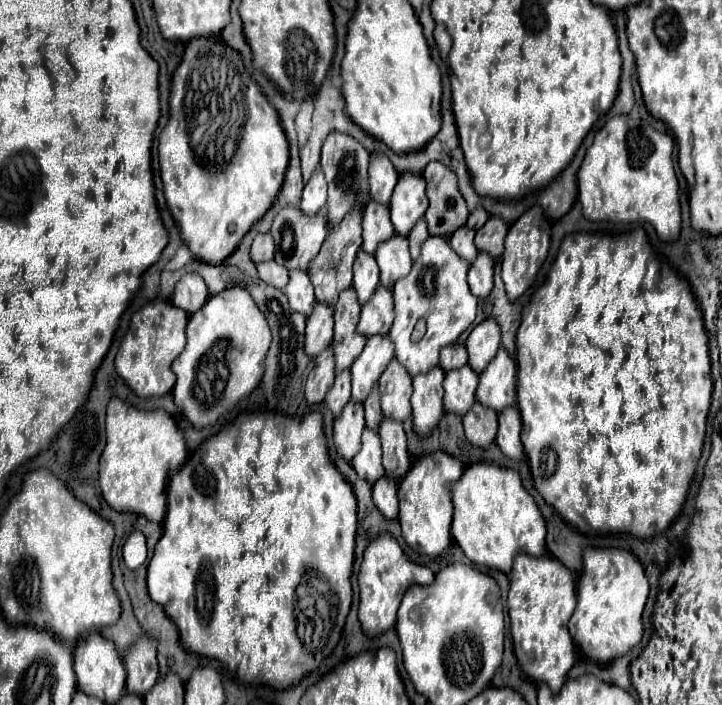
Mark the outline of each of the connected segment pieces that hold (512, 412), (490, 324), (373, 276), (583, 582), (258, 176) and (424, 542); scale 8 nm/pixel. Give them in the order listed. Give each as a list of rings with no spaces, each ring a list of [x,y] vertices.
[[[508,407],[502,413],[498,413],[498,435],[496,435],[496,443],[502,449],[502,453],[514,461],[524,459],[524,449],[522,449],[522,441],[520,441],[520,413],[516,407]]]
[[[486,319],[474,327],[470,337],[466,339],[468,349],[468,365],[478,373],[496,357],[500,349],[500,325],[494,319]]]
[[[358,251],[356,263],[354,263],[354,289],[358,293],[358,301],[364,305],[380,285],[380,271],[376,265],[376,259],[368,253]]]
[[[588,547],[584,551],[584,569],[578,581],[578,603],[568,623],[574,643],[586,657],[598,663],[608,663],[616,657],[626,655],[636,643],[640,643],[642,611],[648,599],[648,579],[642,563],[622,549],[598,549]]]
[[[212,37],[194,39],[186,45],[184,57],[172,77],[170,119],[162,129],[158,151],[164,195],[180,235],[200,261],[212,265],[228,259],[236,251],[240,239],[272,207],[288,169],[288,139],[278,111],[248,75],[240,53]]]
[[[436,451],[428,457],[418,459],[410,473],[400,483],[398,499],[400,499],[400,515],[398,521],[402,525],[402,535],[406,543],[428,557],[440,555],[450,547],[450,525],[452,525],[452,499],[450,499],[450,483],[462,477],[462,463],[444,451]]]

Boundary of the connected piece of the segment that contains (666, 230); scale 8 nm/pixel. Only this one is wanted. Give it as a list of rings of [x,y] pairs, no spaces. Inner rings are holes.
[[[628,115],[612,117],[594,137],[578,171],[578,199],[590,221],[648,221],[660,241],[672,243],[680,237],[682,215],[678,179],[672,165],[674,143],[666,133],[644,129]]]

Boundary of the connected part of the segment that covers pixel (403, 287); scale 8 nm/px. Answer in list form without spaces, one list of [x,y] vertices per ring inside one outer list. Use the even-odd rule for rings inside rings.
[[[428,237],[428,241],[422,245],[422,257],[414,261],[412,271],[400,281],[396,281],[392,289],[396,303],[396,319],[390,329],[390,341],[396,347],[396,359],[408,369],[410,377],[426,373],[426,369],[438,365],[440,349],[450,343],[456,343],[458,337],[476,319],[478,299],[468,289],[468,267],[470,263],[462,261],[454,253],[446,237]],[[418,319],[426,321],[426,333],[422,335],[422,339],[414,341],[412,331]]]

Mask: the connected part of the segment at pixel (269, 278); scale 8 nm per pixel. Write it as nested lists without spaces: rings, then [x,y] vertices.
[[[276,261],[258,263],[256,267],[258,267],[258,273],[260,273],[262,281],[270,283],[270,285],[272,285],[272,287],[276,287],[276,289],[284,289],[284,287],[286,287],[286,283],[288,283],[288,279],[290,279],[290,277],[288,277],[288,269],[286,269],[286,267],[278,265]]]

